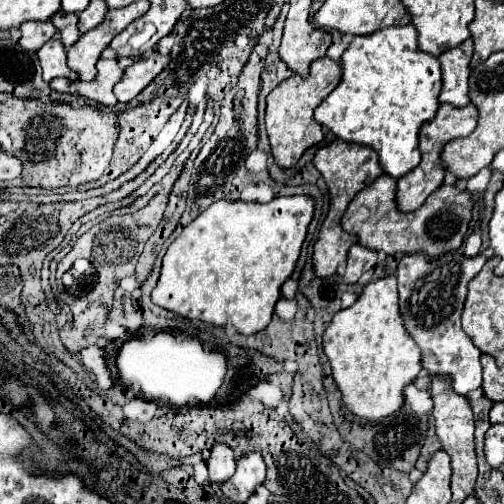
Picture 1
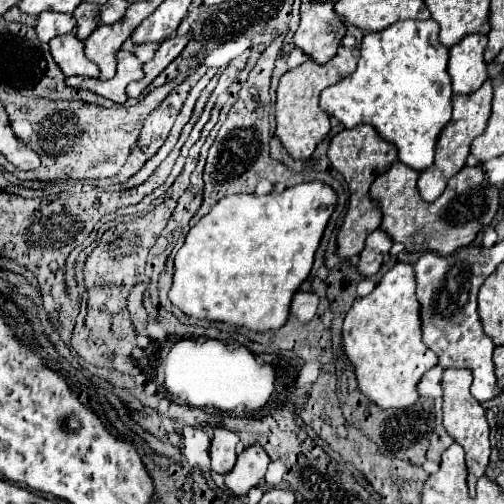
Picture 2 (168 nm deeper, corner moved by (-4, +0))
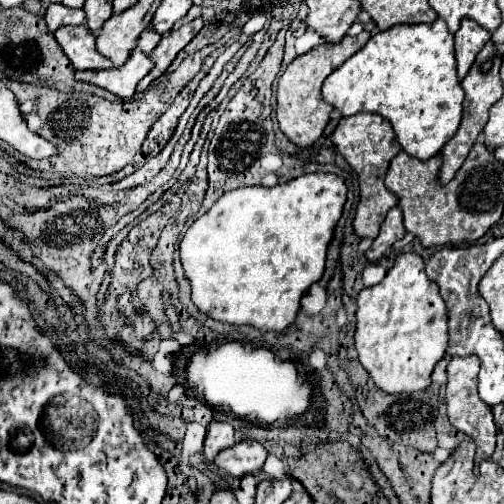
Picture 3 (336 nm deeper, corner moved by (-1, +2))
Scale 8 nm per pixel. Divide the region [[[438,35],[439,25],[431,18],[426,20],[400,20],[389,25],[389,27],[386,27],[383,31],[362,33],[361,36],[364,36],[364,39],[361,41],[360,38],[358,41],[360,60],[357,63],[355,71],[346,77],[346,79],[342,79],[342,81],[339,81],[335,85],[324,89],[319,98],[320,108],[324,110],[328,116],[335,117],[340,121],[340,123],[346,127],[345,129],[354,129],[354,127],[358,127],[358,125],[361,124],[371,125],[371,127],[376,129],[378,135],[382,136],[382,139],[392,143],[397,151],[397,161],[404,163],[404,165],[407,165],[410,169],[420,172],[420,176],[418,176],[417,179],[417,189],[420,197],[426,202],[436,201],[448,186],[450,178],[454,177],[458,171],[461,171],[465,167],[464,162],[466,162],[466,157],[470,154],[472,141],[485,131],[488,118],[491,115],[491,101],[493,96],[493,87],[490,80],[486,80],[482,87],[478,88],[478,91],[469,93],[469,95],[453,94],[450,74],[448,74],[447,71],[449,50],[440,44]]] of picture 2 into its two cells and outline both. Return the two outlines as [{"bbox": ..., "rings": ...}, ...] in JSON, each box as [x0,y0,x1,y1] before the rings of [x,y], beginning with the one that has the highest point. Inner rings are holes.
[{"bbox":[319,18,453,171],"rings":[[[429,18],[426,20],[400,20],[383,31],[377,32],[365,32],[362,33],[361,36],[364,36],[364,39],[361,38],[358,41],[359,51],[360,51],[360,60],[357,63],[357,67],[351,75],[346,77],[346,79],[342,79],[335,85],[327,87],[320,94],[319,105],[325,113],[330,117],[335,117],[344,127],[345,129],[354,129],[354,127],[358,127],[358,125],[371,125],[378,132],[378,135],[382,136],[386,142],[392,143],[397,151],[397,161],[404,163],[410,167],[410,169],[414,169],[415,171],[423,171],[424,169],[430,167],[432,163],[434,163],[435,159],[435,146],[437,138],[440,134],[440,131],[447,125],[449,121],[451,121],[452,115],[452,97],[453,91],[451,87],[451,79],[450,74],[448,74],[447,67],[449,61],[449,50],[447,47],[443,47],[438,40],[439,35],[439,25],[436,21]]]},{"bbox":[417,80,493,201],"rings":[[[486,80],[482,87],[478,88],[478,91],[469,93],[469,95],[453,94],[451,121],[443,127],[437,138],[434,163],[423,171],[419,171],[417,189],[423,201],[436,201],[448,186],[450,178],[465,167],[464,162],[470,154],[472,141],[485,131],[488,118],[491,115],[492,96],[493,87],[490,80]]]}]

